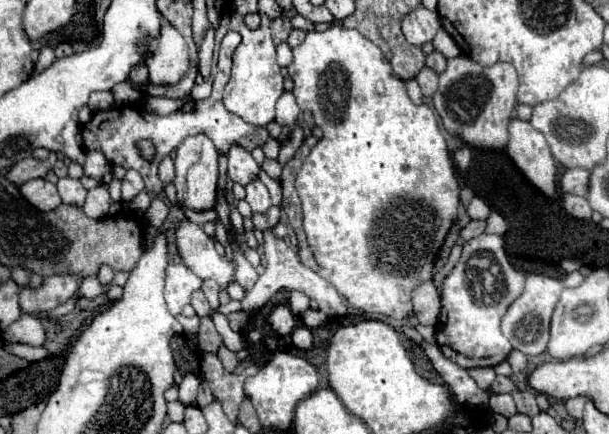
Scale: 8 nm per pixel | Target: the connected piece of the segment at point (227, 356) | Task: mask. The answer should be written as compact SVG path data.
M221 345L217 351L217 357L221 359L225 371L229 371L229 373L235 371L235 367L237 367L237 353L235 351L229 351L225 345Z

